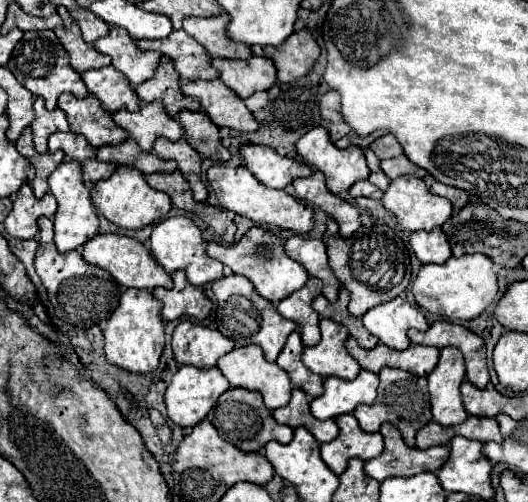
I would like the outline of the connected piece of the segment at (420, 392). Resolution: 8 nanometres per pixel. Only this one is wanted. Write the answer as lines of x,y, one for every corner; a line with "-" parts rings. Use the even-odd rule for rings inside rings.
383,367
379,371
379,377
381,377
381,385
379,385
379,393
377,393
375,403
373,405
357,405
353,415
357,417
361,429
367,433
379,431
381,423
385,423
385,421
393,423
401,431
405,443
409,447
415,447
417,431
433,421
431,405
429,405
429,391
427,391
427,379
411,375
411,373
401,371
401,369
393,369
393,367

